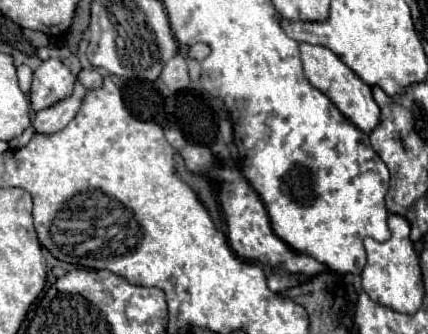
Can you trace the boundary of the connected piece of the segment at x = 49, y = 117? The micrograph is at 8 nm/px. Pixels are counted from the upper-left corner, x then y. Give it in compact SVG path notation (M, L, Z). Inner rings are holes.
M77 82L75 90L69 98L57 102L55 106L37 112L37 116L33 118L33 128L37 134L55 134L59 130L63 130L77 114L79 106L81 106L81 98L85 96L85 88Z

